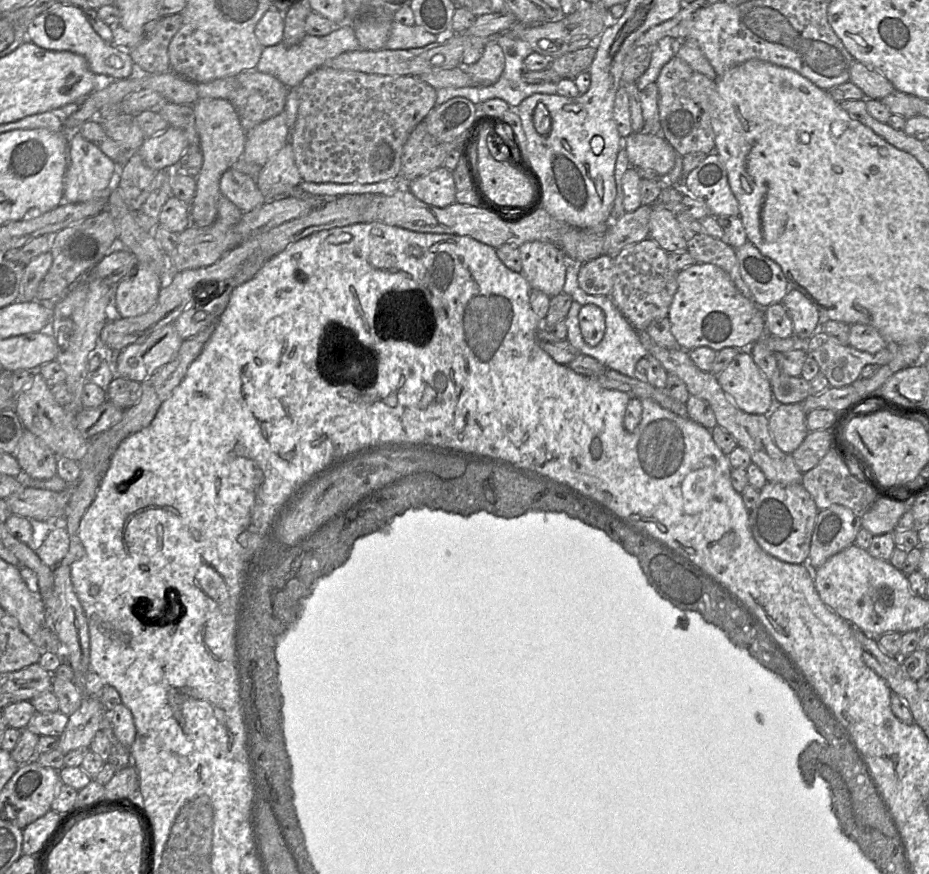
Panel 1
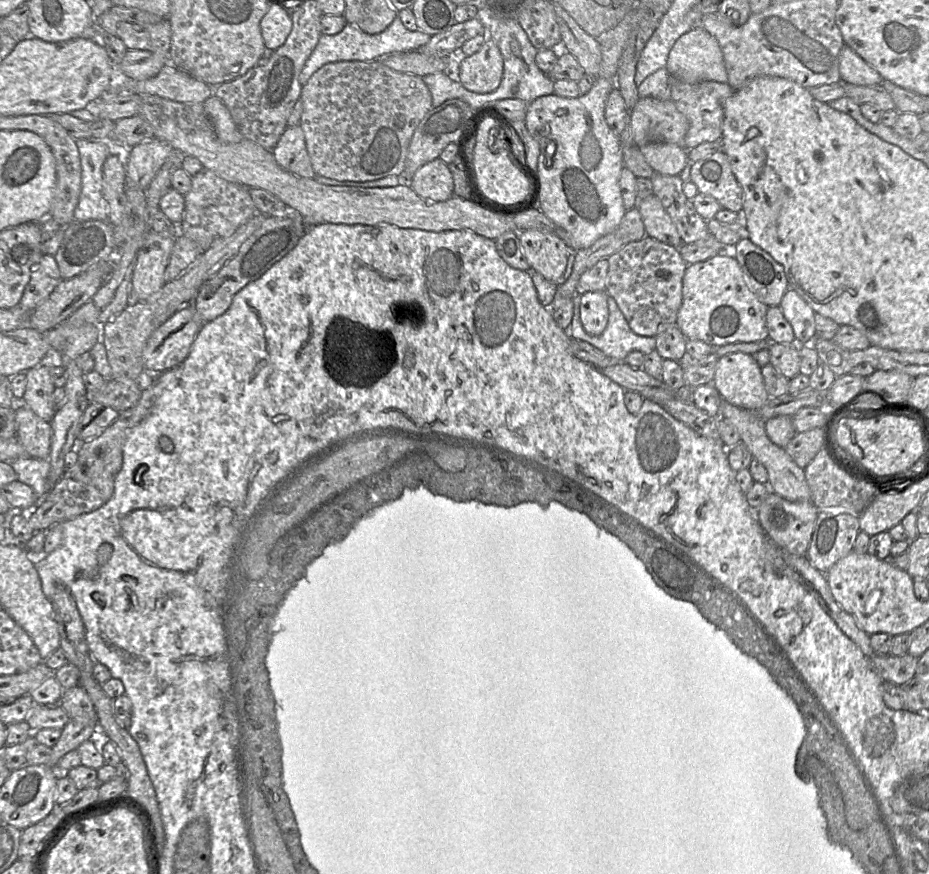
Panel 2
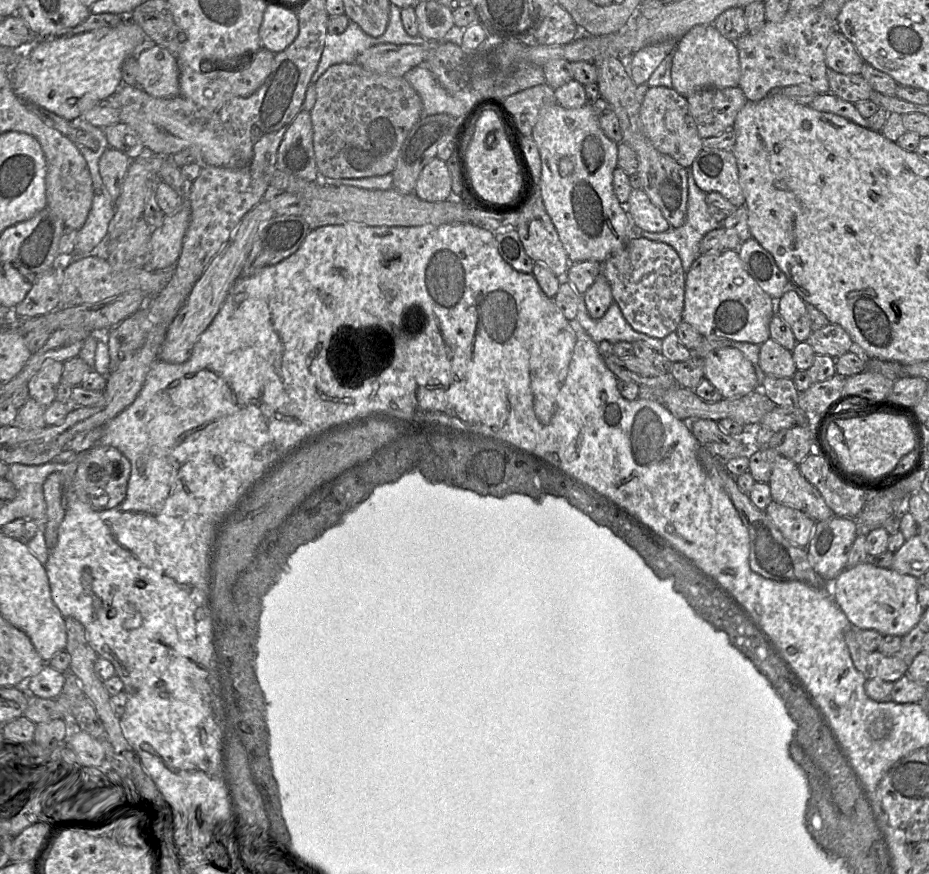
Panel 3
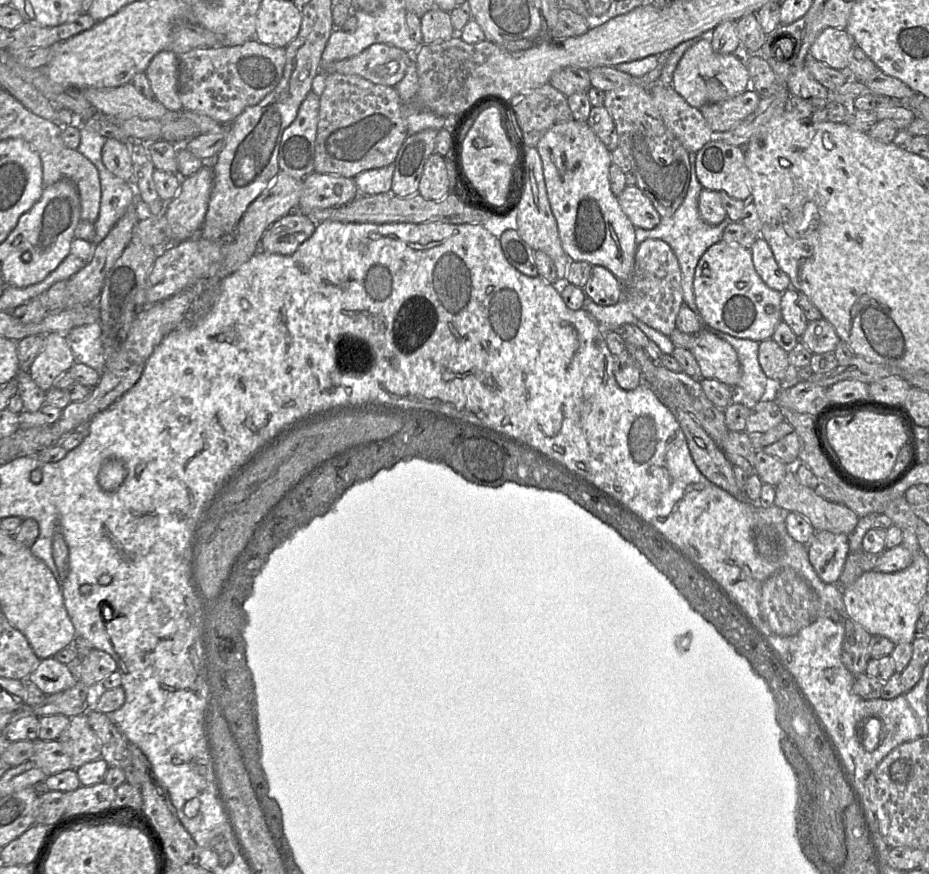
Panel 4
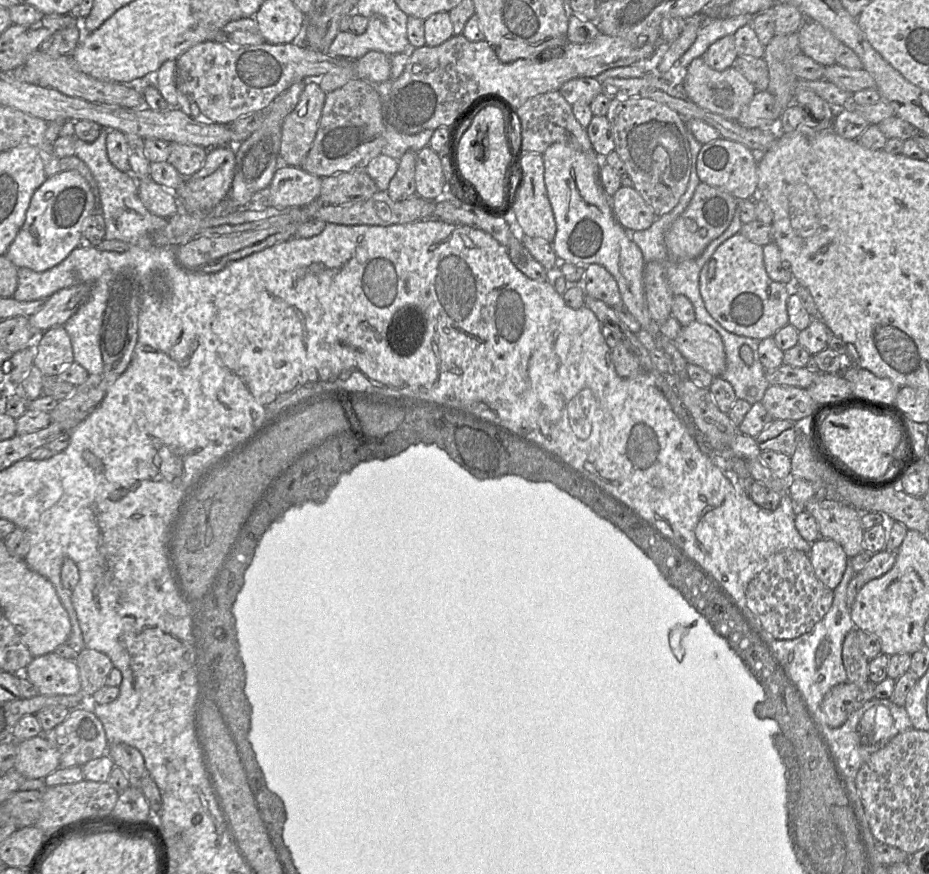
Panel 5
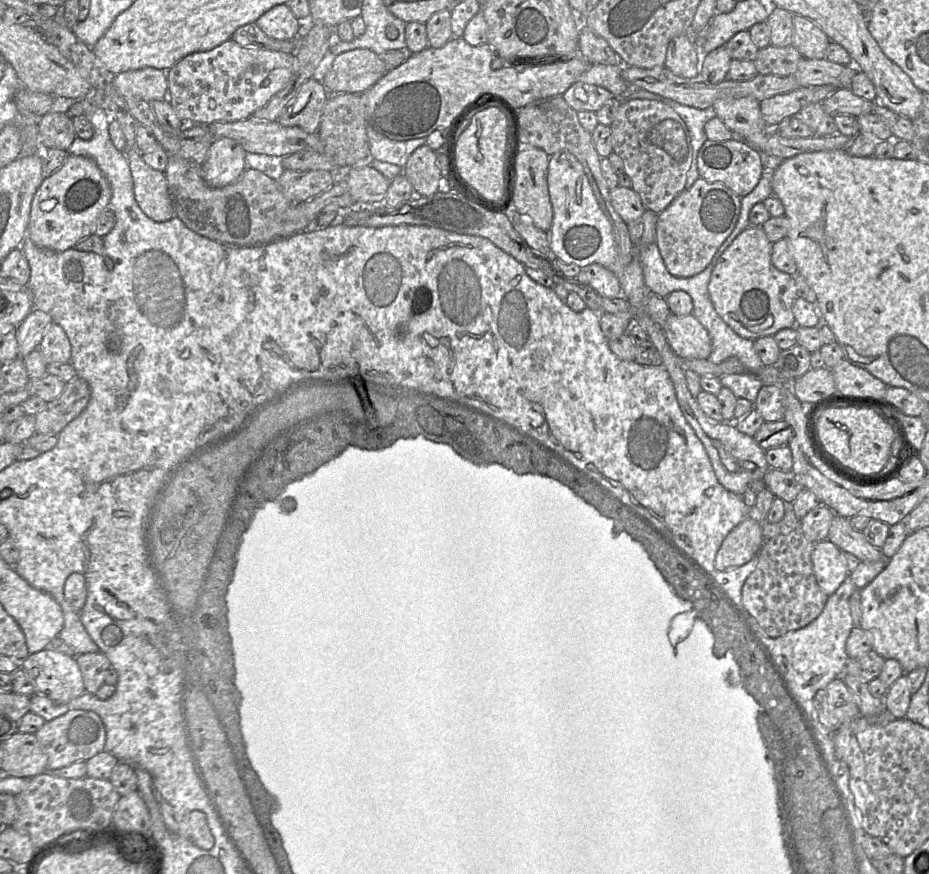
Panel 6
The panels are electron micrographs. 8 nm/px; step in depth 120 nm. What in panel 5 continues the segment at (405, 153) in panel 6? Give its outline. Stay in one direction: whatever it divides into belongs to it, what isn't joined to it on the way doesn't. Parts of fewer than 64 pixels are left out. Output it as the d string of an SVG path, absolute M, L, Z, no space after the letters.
M392 126L385 128L385 145L381 154L400 160L405 152L418 152L429 145L433 130L424 130L414 135L405 135L397 132Z

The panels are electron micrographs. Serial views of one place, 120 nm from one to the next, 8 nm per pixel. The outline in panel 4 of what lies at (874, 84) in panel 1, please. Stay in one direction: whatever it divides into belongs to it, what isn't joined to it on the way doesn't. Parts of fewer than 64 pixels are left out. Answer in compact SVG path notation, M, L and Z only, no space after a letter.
M827 28L817 37L809 54L810 58L831 68L846 71L854 46L854 41L846 30Z

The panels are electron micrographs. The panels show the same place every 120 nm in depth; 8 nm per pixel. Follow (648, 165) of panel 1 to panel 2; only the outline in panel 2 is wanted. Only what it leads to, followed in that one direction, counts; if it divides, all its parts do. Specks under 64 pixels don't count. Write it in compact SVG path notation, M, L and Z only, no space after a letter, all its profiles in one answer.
M651 142L639 148L650 167L663 175L679 175L689 162L688 150L676 144Z

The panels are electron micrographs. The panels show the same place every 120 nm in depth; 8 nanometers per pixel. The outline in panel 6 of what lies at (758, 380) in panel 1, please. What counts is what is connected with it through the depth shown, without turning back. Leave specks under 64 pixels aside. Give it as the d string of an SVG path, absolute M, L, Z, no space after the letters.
M671 313L662 329L668 343L679 358L707 359L712 352L708 331L692 314L677 316Z

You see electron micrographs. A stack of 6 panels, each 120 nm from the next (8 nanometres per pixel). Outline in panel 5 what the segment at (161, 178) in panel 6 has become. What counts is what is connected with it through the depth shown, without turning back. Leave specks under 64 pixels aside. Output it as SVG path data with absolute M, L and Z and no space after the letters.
M150 177L137 180L138 195L145 208L152 214L169 218L177 212L177 196Z

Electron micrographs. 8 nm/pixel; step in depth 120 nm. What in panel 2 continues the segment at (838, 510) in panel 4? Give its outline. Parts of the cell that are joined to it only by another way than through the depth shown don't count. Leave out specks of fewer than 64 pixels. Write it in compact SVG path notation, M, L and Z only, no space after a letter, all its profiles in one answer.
M721 400L719 417L728 420L739 432L741 442L751 452L753 458L761 462L768 472L768 486L771 492L789 501L811 501L811 491L806 481L804 469L799 467L786 450L773 443L766 434L765 422L757 412L742 409L725 400Z

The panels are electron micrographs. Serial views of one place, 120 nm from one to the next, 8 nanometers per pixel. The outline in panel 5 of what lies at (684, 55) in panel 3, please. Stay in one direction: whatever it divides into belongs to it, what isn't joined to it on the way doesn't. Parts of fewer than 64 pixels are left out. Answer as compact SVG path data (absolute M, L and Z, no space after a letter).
M703 57L694 59L677 81L692 102L709 112L733 121L738 119L757 92L754 85L733 66L724 71L717 71L712 69Z

